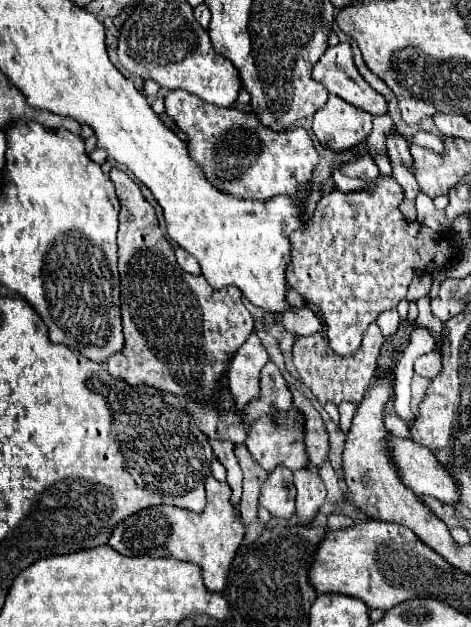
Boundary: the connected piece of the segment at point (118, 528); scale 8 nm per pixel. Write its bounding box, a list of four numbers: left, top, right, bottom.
[109,477,245,593]

